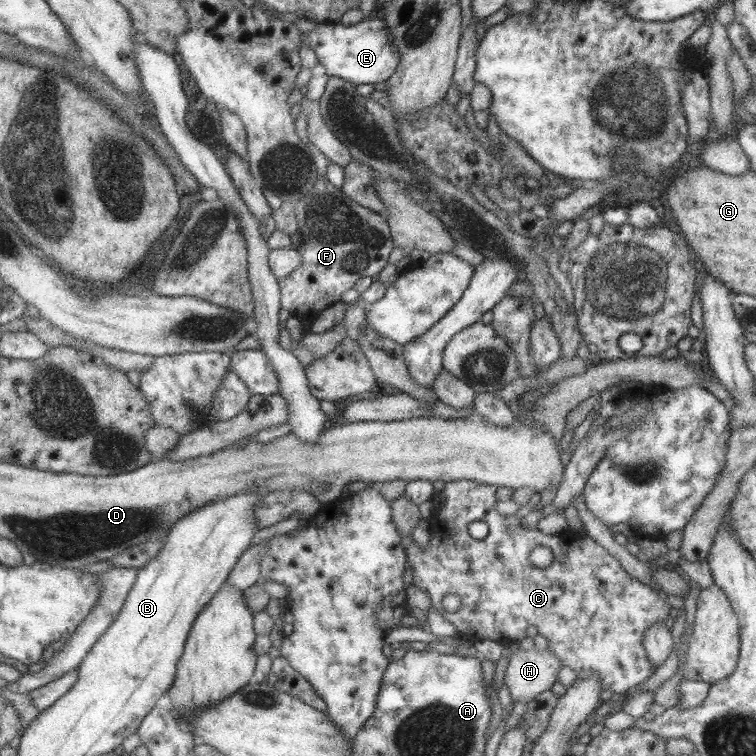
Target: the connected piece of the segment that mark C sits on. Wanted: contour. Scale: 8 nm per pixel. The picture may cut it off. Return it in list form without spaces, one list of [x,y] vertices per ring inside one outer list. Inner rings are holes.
[[[454,480],[438,487],[443,491],[443,507],[433,507],[431,512],[429,547],[422,550],[412,541],[406,549],[407,564],[413,572],[412,585],[427,593],[432,608],[453,624],[461,637],[471,641],[489,638],[498,643],[510,643],[525,637],[527,626],[535,626],[536,634],[547,639],[549,651],[557,656],[561,666],[574,670],[577,679],[593,674],[599,677],[604,696],[635,690],[635,686],[654,674],[657,666],[649,662],[641,639],[647,626],[664,621],[669,616],[670,608],[657,592],[630,577],[616,558],[585,534],[579,536],[576,532],[567,532],[547,535],[535,527],[524,527],[522,518],[513,513],[499,515],[495,510],[497,498],[493,485]],[[475,520],[483,520],[488,526],[488,533],[481,540],[473,539],[467,533],[467,524]],[[535,546],[551,550],[551,565],[537,568],[529,562],[529,552]],[[448,594],[461,599],[461,606],[454,612],[447,612],[441,607],[442,598]]]

